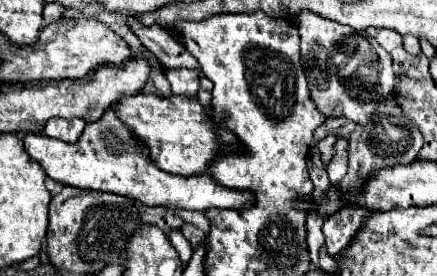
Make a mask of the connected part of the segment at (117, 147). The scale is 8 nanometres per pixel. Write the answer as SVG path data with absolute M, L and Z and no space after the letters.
M113 109L105 111L99 121L87 123L85 133L77 143L65 143L47 135L29 133L23 139L23 145L29 157L39 161L45 173L63 185L73 185L91 191L109 191L133 197L145 205L163 205L171 209L181 207L189 211L205 211L211 207L243 209L251 205L249 193L217 185L215 181L211 181L209 173L203 173L199 177L169 175L157 165L153 165L149 161L149 153L145 153L145 147L129 133L129 129L125 129L125 125L121 125L121 121L117 121Z

